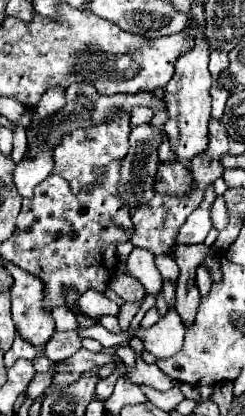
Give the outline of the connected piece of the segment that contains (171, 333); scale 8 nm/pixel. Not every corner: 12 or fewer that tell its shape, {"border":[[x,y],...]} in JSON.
{"border":[[174,306],[163,323],[138,329],[156,359],[174,357],[184,343],[184,325]]}

